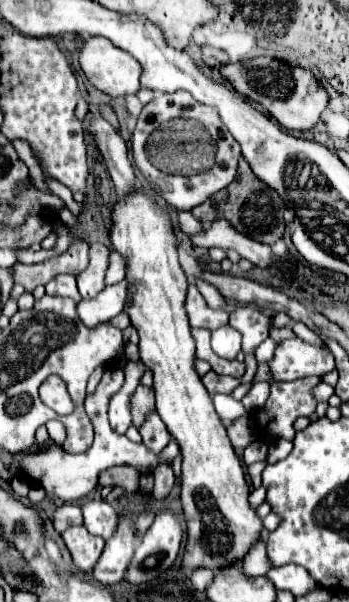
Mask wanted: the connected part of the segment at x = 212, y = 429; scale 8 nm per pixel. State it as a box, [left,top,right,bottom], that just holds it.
[110,190,264,574]

